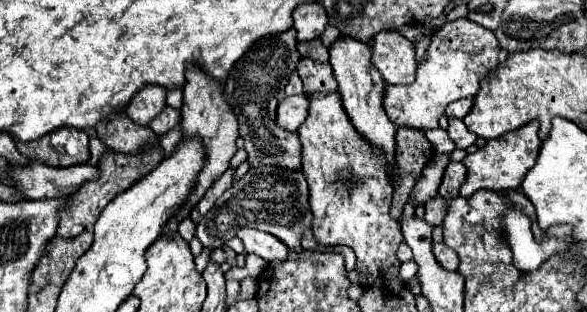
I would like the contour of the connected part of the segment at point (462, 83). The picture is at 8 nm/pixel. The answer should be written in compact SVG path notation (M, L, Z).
M457 19L457 21L447 21L435 35L431 37L431 45L423 57L423 61L417 67L417 79L411 85L387 85L385 91L385 111L389 119L397 127L415 127L421 131L435 129L439 127L439 117L445 113L445 107L457 99L463 97L475 97L479 91L481 79L497 67L497 55L499 55L499 43L497 37L491 29L485 29L469 19Z

